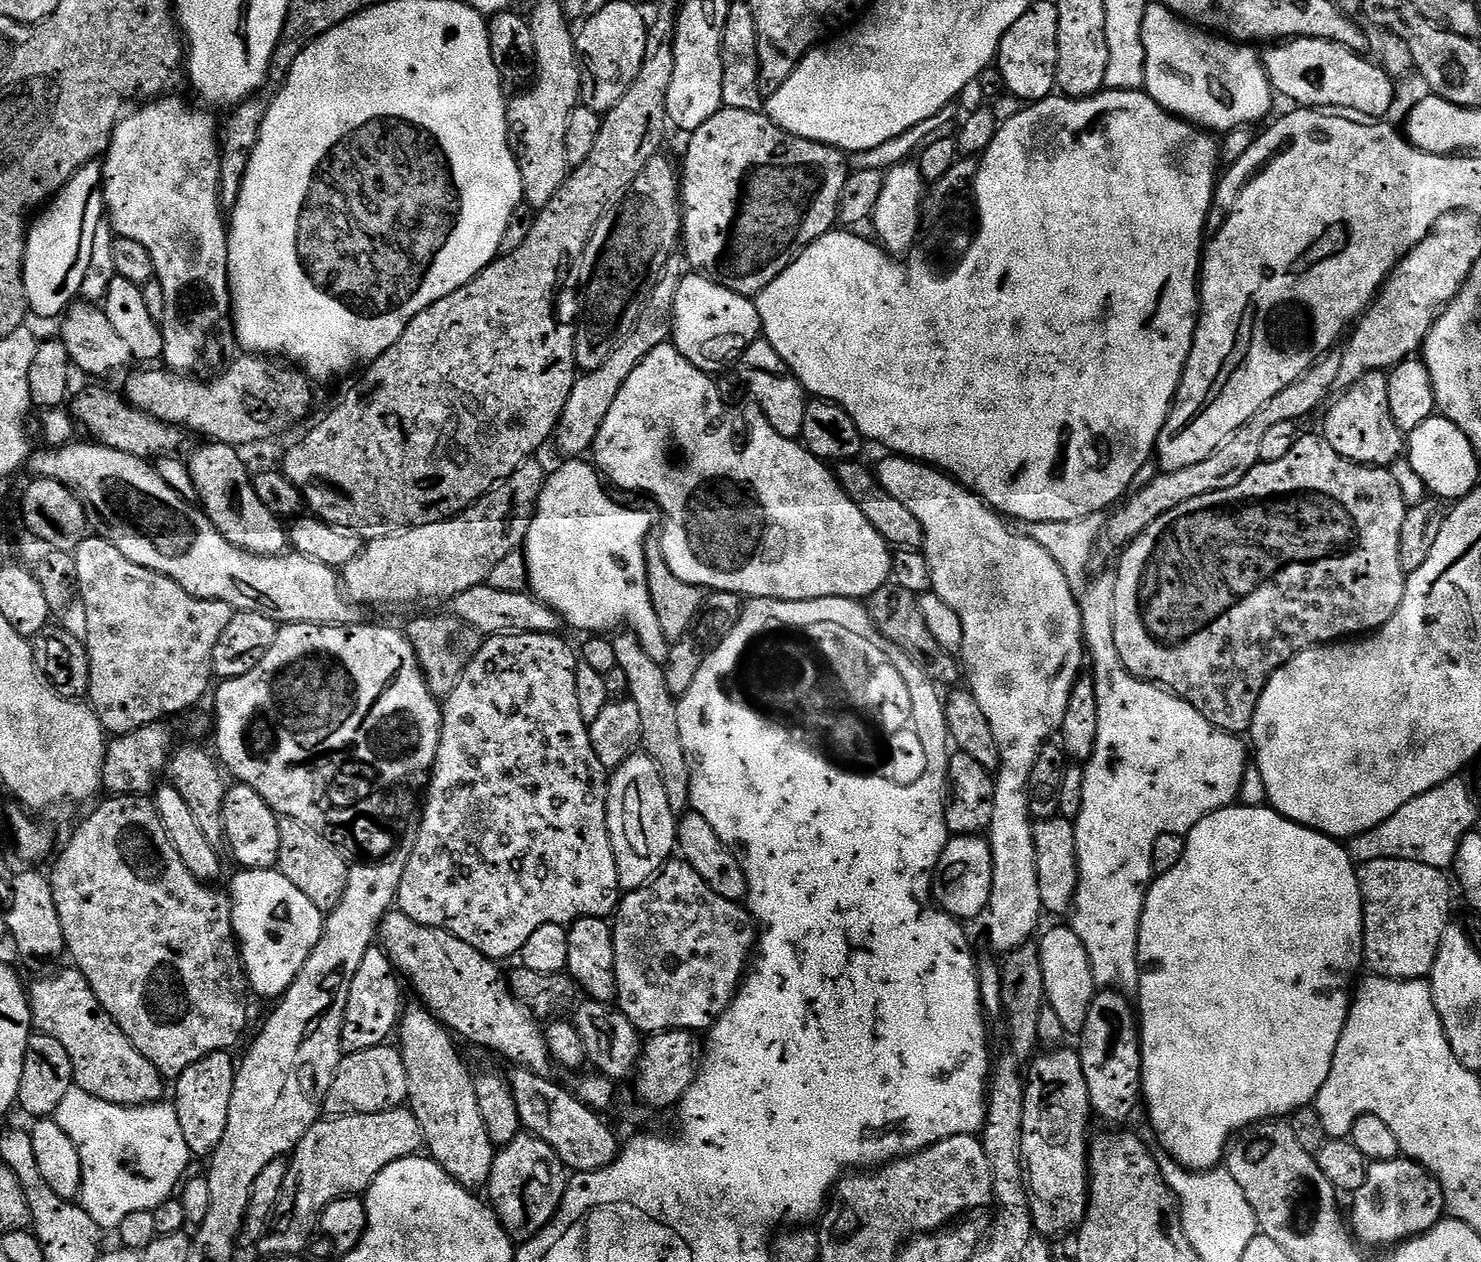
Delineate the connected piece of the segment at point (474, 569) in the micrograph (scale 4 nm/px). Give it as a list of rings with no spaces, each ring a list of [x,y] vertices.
[[[536,458],[528,460],[475,504],[446,520],[435,520],[413,528],[388,530],[377,535],[380,536],[377,540],[369,539],[358,558],[354,558],[354,562],[344,565],[342,569],[342,582],[351,599],[361,600],[364,604],[420,604],[423,600],[450,602],[453,597],[462,594],[462,590],[470,590],[485,583],[498,562],[502,562],[506,554],[517,551],[528,539],[528,531],[536,516],[536,507],[546,479],[546,471],[538,461]]]

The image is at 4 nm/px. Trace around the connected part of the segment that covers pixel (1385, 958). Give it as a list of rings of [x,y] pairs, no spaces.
[[[1384,858],[1359,865],[1357,876],[1364,904],[1365,969],[1371,975],[1391,980],[1429,977],[1442,934],[1452,918],[1449,875],[1443,869],[1424,863]]]

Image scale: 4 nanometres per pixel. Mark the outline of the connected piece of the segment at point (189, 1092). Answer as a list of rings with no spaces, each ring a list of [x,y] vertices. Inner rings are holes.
[[[228,1050],[212,1052],[206,1058],[194,1062],[175,1081],[174,1107],[180,1116],[186,1142],[197,1157],[207,1157],[215,1152],[218,1142],[222,1142],[222,1134],[226,1134],[226,1122],[230,1118],[230,1098],[236,1089],[238,1071],[237,1061],[232,1061],[232,1055]]]

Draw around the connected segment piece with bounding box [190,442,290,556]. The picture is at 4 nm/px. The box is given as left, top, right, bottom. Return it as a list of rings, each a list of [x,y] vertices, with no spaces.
[[[204,442],[192,456],[190,475],[195,489],[204,495],[203,507],[220,526],[226,539],[260,556],[277,556],[289,551],[290,532],[277,509],[262,495],[257,481],[248,473],[239,447],[221,442]]]

